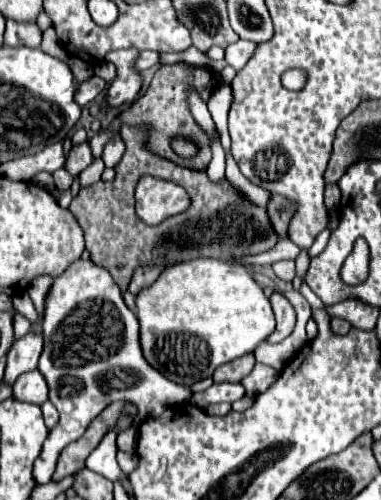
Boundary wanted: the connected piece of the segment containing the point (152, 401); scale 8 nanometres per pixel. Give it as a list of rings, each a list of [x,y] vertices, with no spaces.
[[[77,258],[59,274],[45,298],[43,354],[39,372],[49,386],[49,400],[59,410],[59,424],[44,442],[35,462],[35,482],[47,484],[55,472],[59,454],[67,444],[79,440],[91,420],[111,402],[135,402],[141,420],[163,414],[169,406],[189,402],[191,390],[167,380],[145,358],[139,346],[139,322],[125,306],[121,290],[105,266]]]

